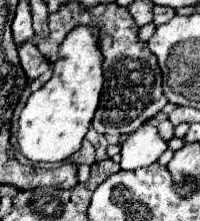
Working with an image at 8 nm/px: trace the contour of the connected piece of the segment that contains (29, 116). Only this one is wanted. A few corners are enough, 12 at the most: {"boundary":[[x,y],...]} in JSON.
{"boundary":[[75,27],[19,117],[19,151],[63,163],[99,105],[95,27]]}

